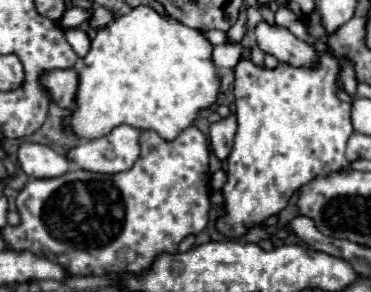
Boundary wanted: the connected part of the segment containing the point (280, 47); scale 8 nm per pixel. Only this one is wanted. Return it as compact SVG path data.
M260 22L254 28L258 46L266 52L276 56L280 62L294 64L294 66L314 66L316 52L304 40L296 38L290 30L282 26L272 26L268 22Z

